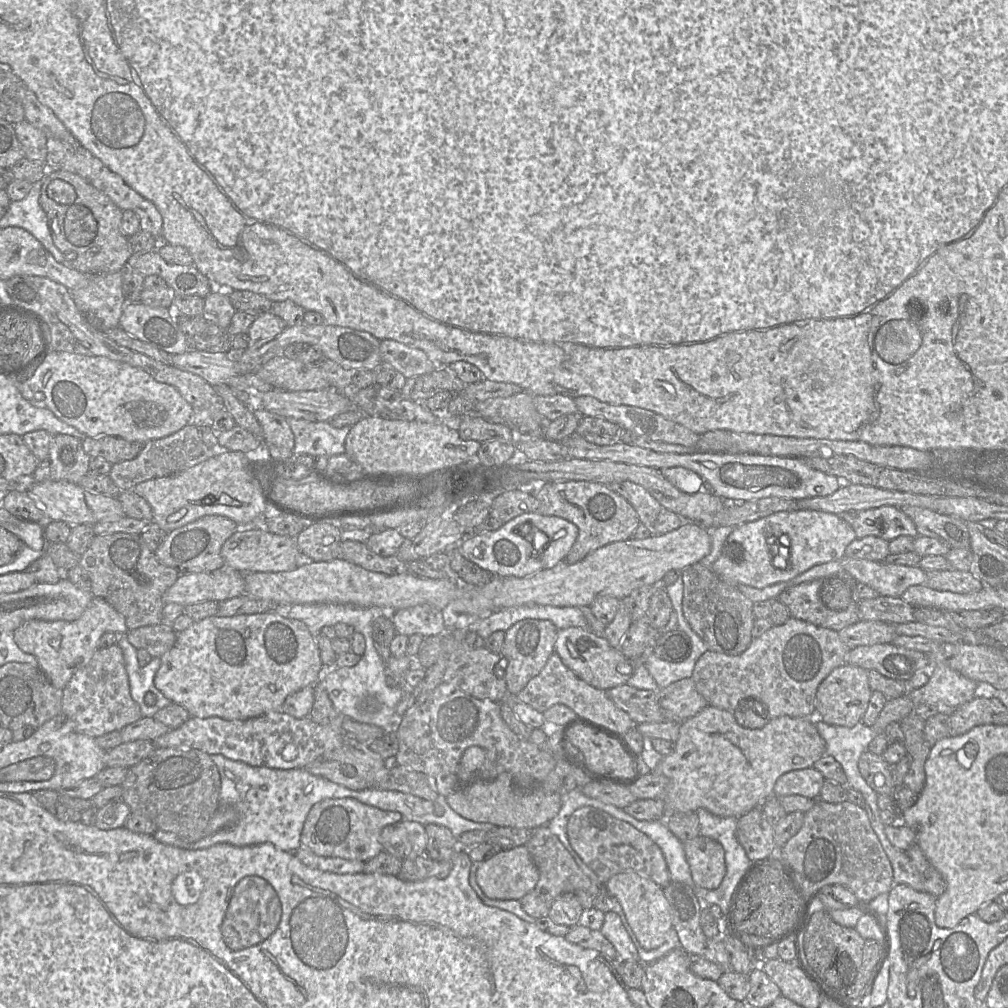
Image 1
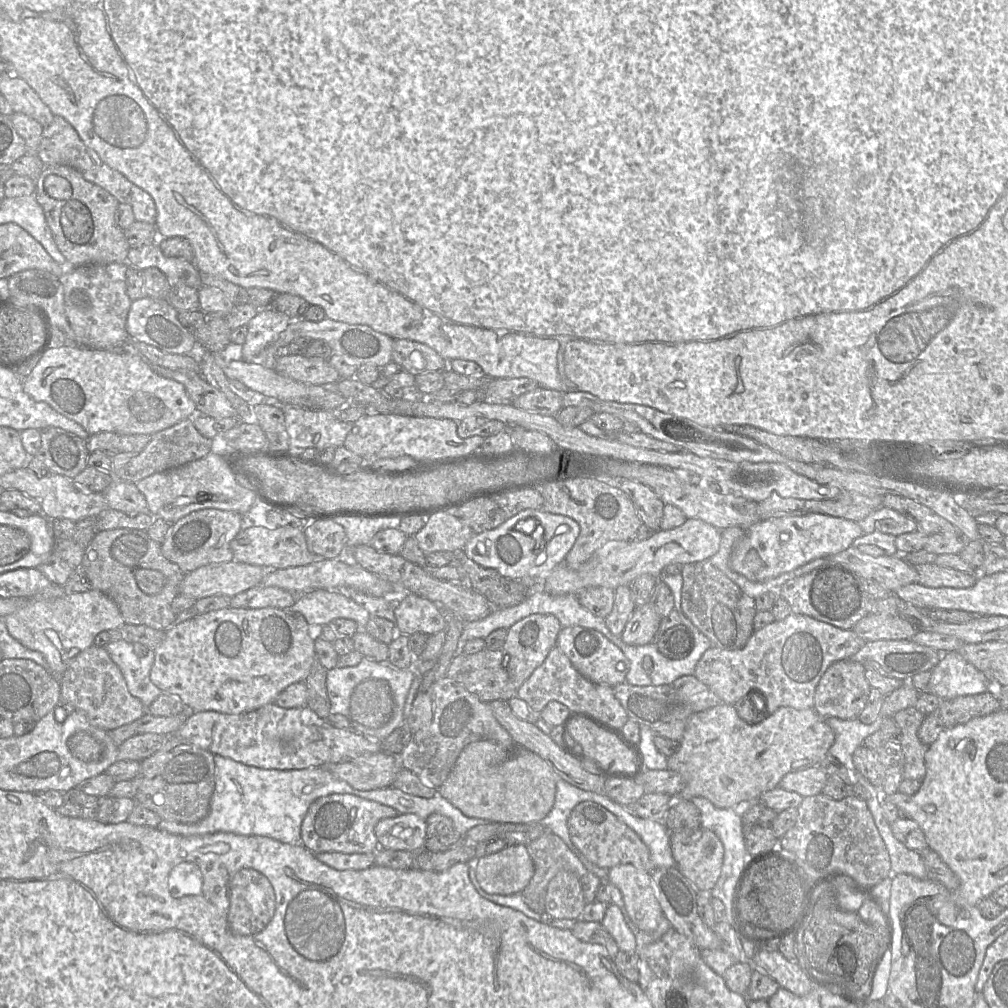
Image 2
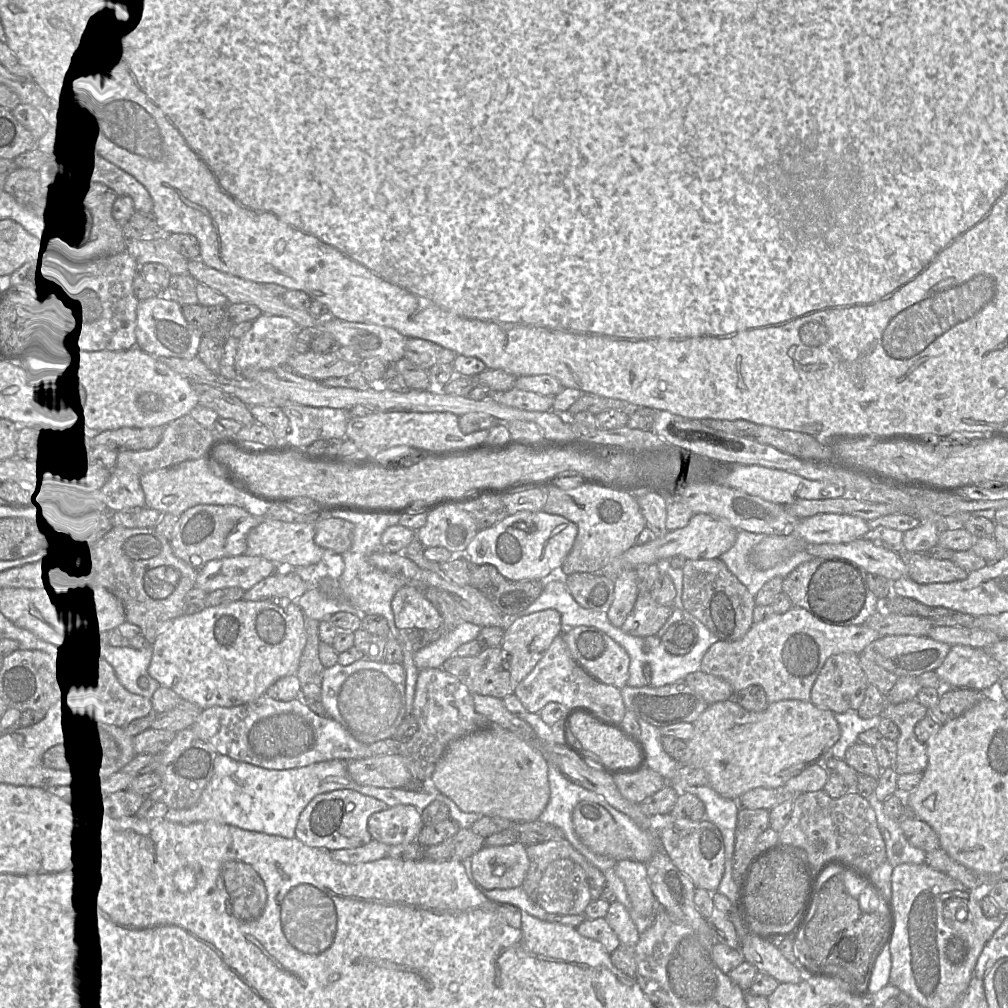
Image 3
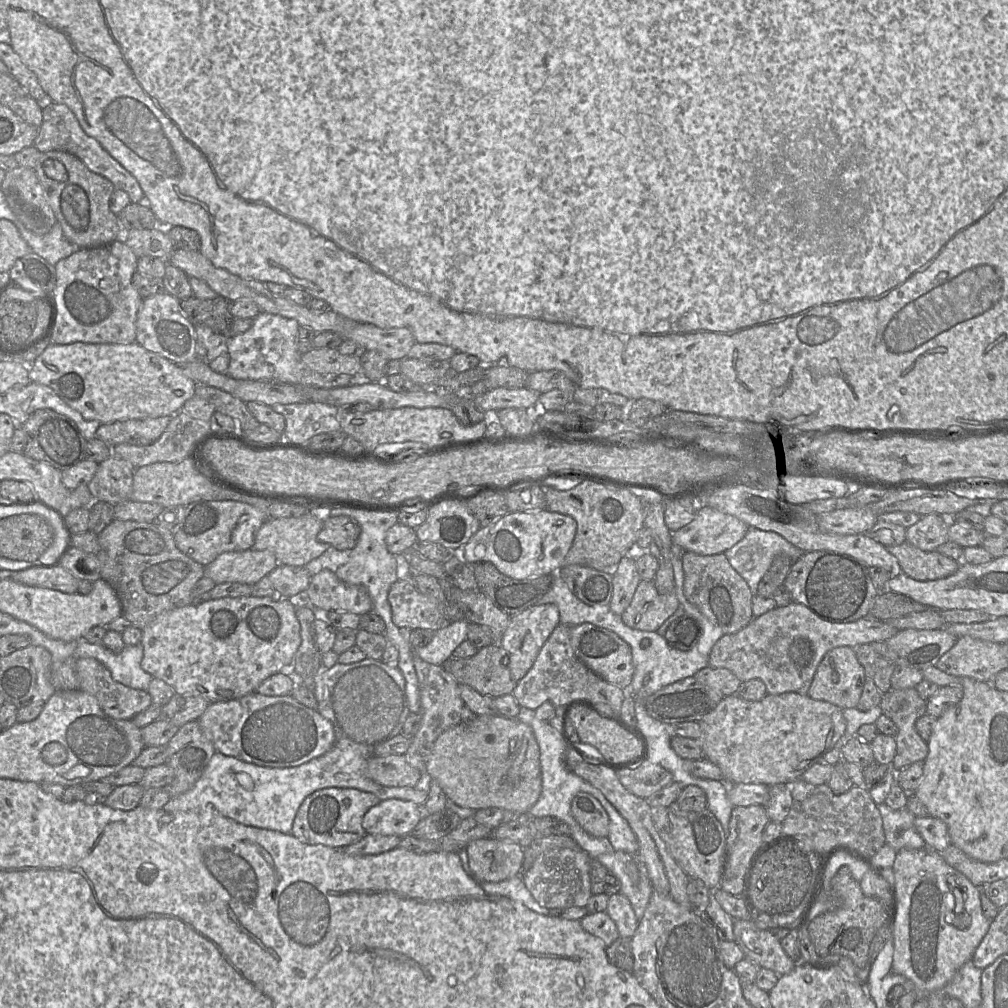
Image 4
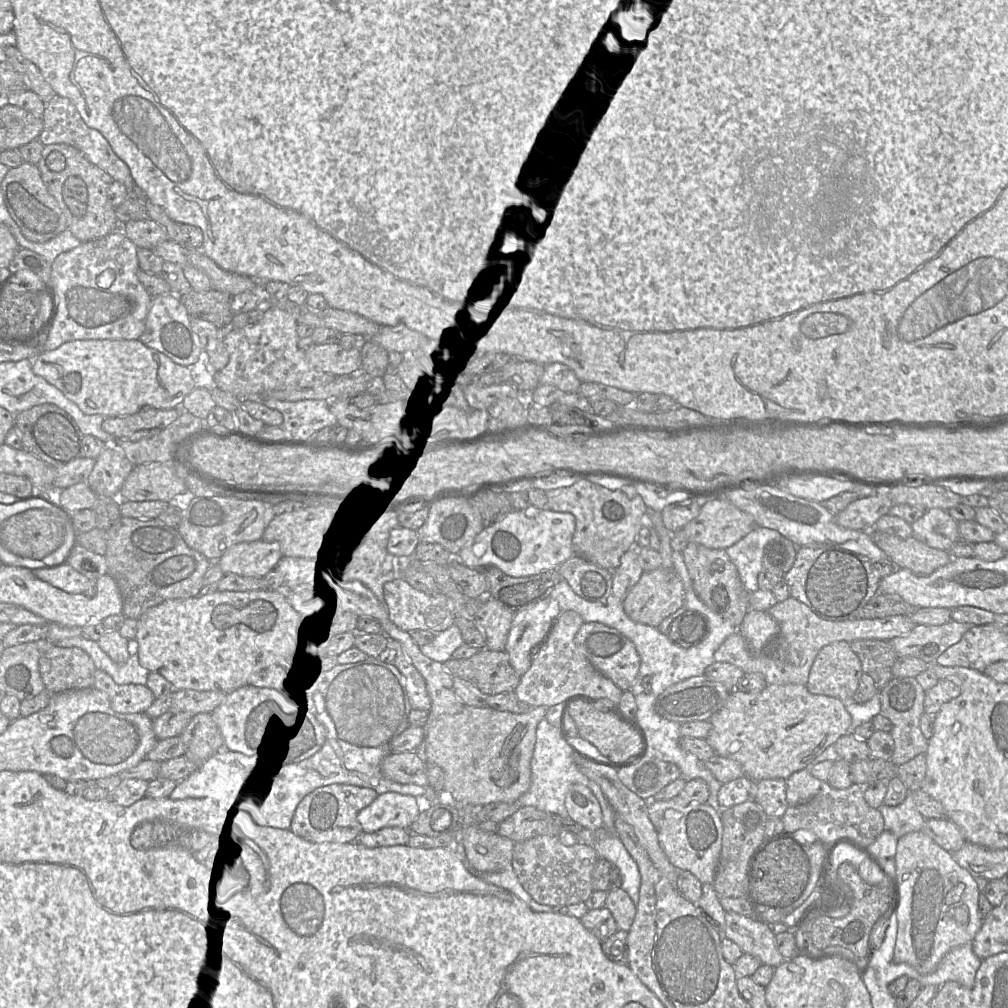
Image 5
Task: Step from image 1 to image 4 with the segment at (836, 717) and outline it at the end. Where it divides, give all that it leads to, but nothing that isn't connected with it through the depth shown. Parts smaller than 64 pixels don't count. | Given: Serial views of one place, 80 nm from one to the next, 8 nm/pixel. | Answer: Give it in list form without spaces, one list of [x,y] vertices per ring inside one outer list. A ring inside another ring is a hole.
[[[836,647],[828,651],[818,665],[808,696],[834,704],[842,710],[856,708],[866,679],[854,649]]]

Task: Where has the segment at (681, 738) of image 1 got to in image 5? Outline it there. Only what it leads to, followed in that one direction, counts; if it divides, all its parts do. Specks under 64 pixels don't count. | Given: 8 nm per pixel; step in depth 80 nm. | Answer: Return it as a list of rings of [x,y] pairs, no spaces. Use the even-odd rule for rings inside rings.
[[[768,684],[759,692],[731,691],[723,707],[710,719],[711,730],[706,737],[716,755],[738,762],[744,776],[753,781],[788,779],[793,773],[807,768],[830,745],[848,733],[852,718],[841,700],[808,691],[805,685]]]

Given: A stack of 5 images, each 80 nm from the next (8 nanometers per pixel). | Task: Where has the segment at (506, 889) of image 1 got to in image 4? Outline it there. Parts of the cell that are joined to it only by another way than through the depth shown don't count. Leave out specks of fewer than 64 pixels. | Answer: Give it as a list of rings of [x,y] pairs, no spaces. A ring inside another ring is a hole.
[[[489,837],[472,841],[465,850],[469,867],[480,882],[501,882],[522,874],[523,847],[516,843]]]

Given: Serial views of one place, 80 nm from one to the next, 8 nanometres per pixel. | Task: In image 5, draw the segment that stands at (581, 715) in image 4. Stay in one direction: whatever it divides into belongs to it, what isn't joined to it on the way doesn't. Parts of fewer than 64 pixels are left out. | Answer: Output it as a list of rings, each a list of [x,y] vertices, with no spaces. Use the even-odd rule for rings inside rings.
[[[582,701],[570,705],[569,715],[576,724],[578,737],[593,744],[606,759],[622,762],[640,752],[641,741],[637,732],[615,716]]]

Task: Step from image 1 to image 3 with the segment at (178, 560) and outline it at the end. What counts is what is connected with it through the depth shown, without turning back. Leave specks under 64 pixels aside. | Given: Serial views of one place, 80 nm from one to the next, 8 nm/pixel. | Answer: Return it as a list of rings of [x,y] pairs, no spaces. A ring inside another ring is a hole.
[[[199,504],[179,516],[170,545],[177,558],[199,571],[211,560],[243,555],[248,533],[260,522],[262,519],[252,516],[240,506]]]

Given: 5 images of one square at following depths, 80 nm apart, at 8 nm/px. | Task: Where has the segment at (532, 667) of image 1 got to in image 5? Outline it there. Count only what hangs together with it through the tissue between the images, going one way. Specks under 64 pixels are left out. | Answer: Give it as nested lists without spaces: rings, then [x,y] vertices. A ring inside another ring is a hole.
[[[547,597],[513,613],[504,650],[517,674],[529,669],[534,651],[545,641],[561,612],[557,600]]]

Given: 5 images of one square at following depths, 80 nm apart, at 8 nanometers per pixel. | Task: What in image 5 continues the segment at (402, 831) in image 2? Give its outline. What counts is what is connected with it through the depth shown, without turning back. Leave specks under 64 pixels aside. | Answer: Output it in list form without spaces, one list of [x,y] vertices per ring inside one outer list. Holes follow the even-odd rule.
[[[386,792],[378,794],[369,806],[362,809],[357,815],[357,820],[365,833],[385,827],[409,829],[420,812],[414,796]]]

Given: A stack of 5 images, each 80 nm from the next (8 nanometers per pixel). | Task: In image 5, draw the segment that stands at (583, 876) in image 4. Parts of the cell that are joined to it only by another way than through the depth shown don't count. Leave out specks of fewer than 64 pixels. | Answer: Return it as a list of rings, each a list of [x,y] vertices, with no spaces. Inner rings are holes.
[[[542,835],[514,844],[512,867],[522,887],[537,903],[567,907],[586,902],[592,894],[592,872],[598,860],[593,846],[565,846],[559,836]]]

